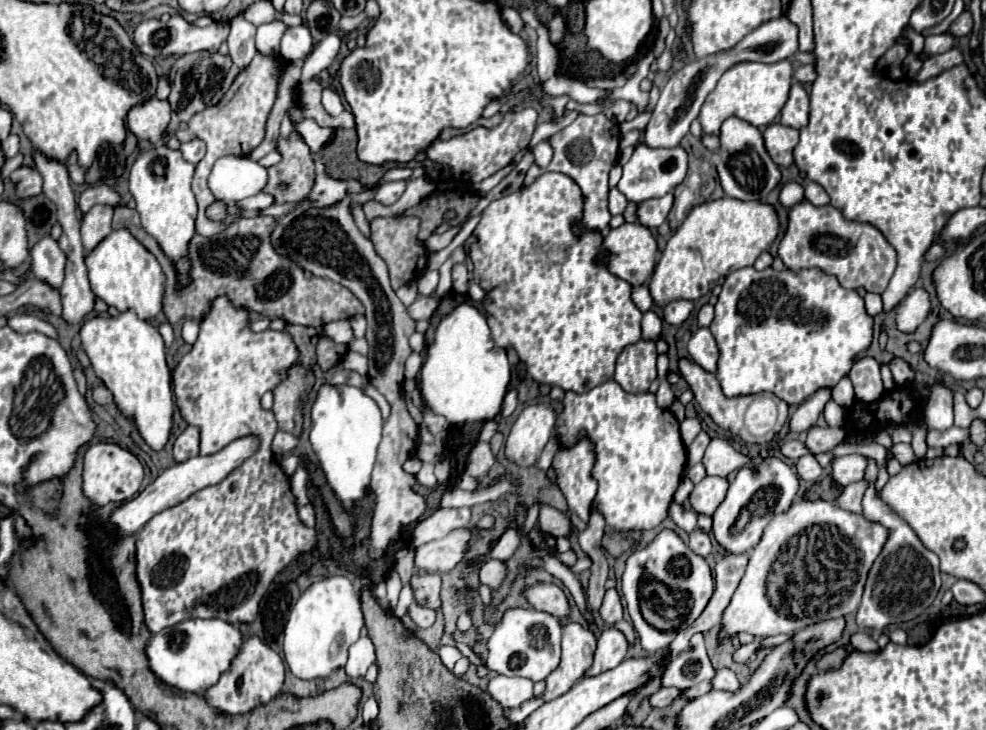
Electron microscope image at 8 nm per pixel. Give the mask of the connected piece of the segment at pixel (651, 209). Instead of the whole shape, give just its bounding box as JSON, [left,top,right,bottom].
[636,194,672,228]

